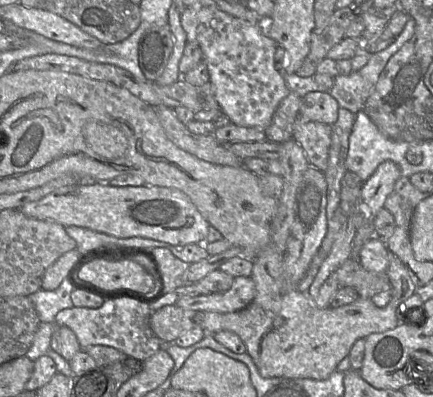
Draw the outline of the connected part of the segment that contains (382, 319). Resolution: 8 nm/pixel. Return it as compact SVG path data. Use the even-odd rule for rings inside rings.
M292 138L280 144L278 160L284 185L271 224L270 241L253 260L251 277L255 283L255 297L252 303L233 313L186 310L176 305L166 305L152 311L150 327L164 345L174 343L194 327L200 327L207 334L231 331L244 342L246 353L251 356L263 378L325 380L336 370L340 361L349 355L357 340L394 329L401 322L413 323L413 319L404 319L408 315L402 315L399 308L415 293L416 285L407 267L390 252L384 274L390 282L392 298L384 307L376 306L370 298L359 297L353 303L338 308L319 308L305 293L298 290L284 291L283 259L294 222L295 194L303 174L312 165L303 148Z

